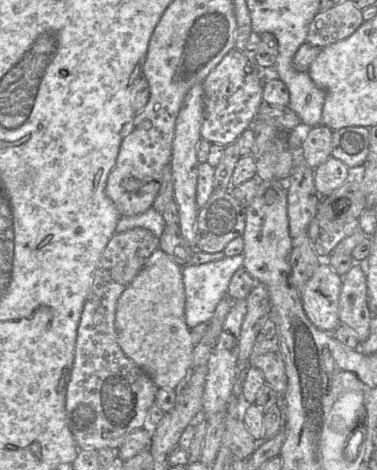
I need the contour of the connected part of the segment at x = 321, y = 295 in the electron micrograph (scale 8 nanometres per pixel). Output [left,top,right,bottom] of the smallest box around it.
[300,260,343,333]

